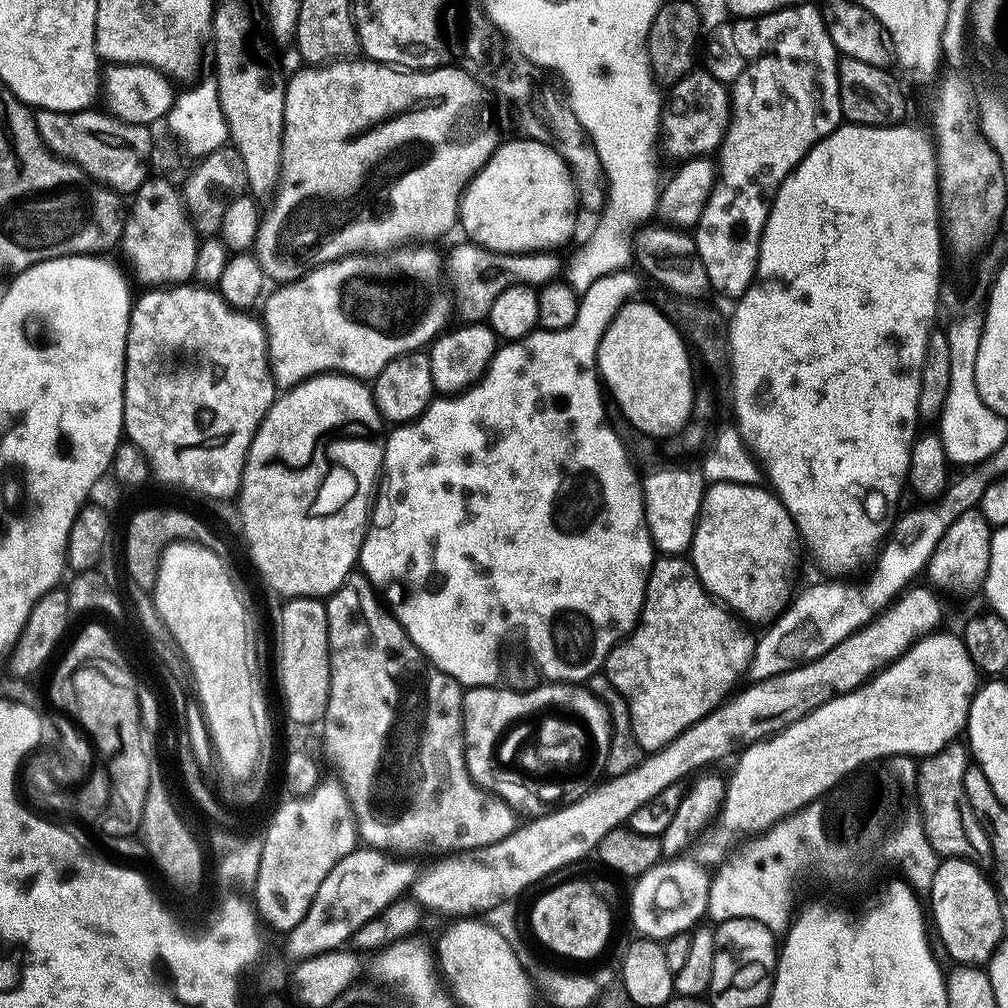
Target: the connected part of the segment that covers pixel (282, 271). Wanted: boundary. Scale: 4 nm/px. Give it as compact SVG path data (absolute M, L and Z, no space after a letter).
M345 58L342 60L333 60L331 64L322 64L319 66L304 66L301 67L301 72L296 72L287 81L284 90L284 136L280 139L280 176L277 178L275 189L271 193L270 200L272 205L267 209L263 209L260 225L258 226L258 234L254 245L254 255L256 261L260 264L260 269L264 271L265 277L269 281L276 280L277 285L290 284L293 280L302 278L318 264L330 264L333 260L341 260L343 256L359 256L361 254L383 254L391 252L393 248L402 248L405 246L415 245L417 242L436 242L443 232L448 232L458 224L458 213L460 211L460 197L463 196L468 183L476 177L482 170L482 166L491 156L496 153L498 145L501 143L502 135L496 129L496 124L492 121L492 104L490 93L487 88L479 84L469 72L465 72L463 67L448 68L449 66L432 66L427 70L408 70L412 72L399 72L399 67L391 64L379 64L376 60L367 58Z

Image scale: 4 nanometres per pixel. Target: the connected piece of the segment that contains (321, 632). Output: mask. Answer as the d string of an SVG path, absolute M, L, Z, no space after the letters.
M306 596L302 601L296 598L293 604L285 609L284 624L278 622L282 630L282 668L284 690L288 698L282 702L285 711L291 709L297 720L312 720L316 716L324 716L330 698L330 654L328 653L328 606L323 599Z

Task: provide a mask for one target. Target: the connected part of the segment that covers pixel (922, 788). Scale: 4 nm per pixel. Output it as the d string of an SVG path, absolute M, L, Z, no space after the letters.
M952 751L936 752L919 761L914 789L915 795L920 795L918 815L926 830L930 846L939 856L957 856L987 869L992 862L992 847L988 841L988 833L964 799L964 756L960 752Z

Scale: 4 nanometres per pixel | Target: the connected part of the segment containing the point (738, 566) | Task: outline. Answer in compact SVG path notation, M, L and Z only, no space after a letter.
M709 483L704 489L704 501L700 507L700 516L696 520L696 529L694 530L694 538L692 539L690 549L691 562L695 566L698 578L701 584L704 585L708 595L719 601L723 607L739 617L741 621L749 622L748 620L753 620L756 624L764 624L767 620L769 622L775 621L788 608L790 601L793 599L794 589L792 590L792 579L796 576L796 544L798 548L796 523L790 518L786 506L775 492L767 487L764 487L765 489L762 487L764 486L757 486L755 484Z

